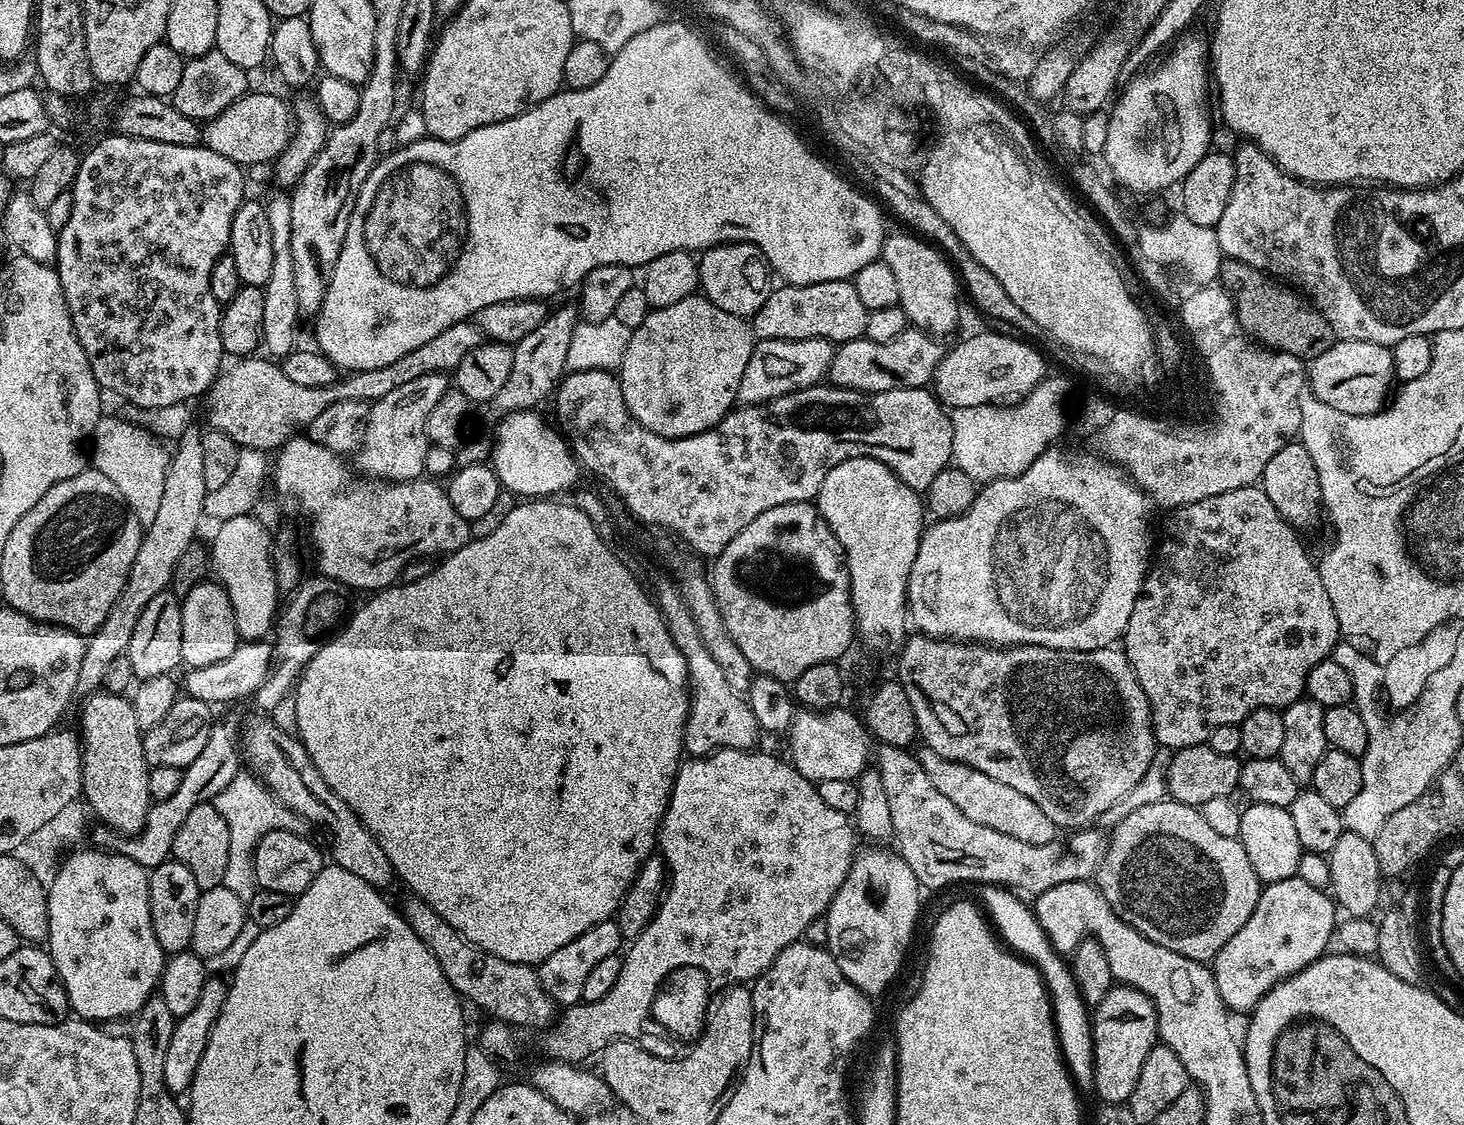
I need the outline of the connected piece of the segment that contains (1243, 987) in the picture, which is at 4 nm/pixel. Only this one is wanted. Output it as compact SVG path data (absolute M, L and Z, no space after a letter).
M1298 875L1282 882L1264 884L1254 914L1246 918L1242 930L1238 930L1222 950L1218 950L1210 964L1216 989L1229 1013L1251 1013L1275 984L1325 955L1338 927L1336 912L1337 905L1325 889L1302 882Z

